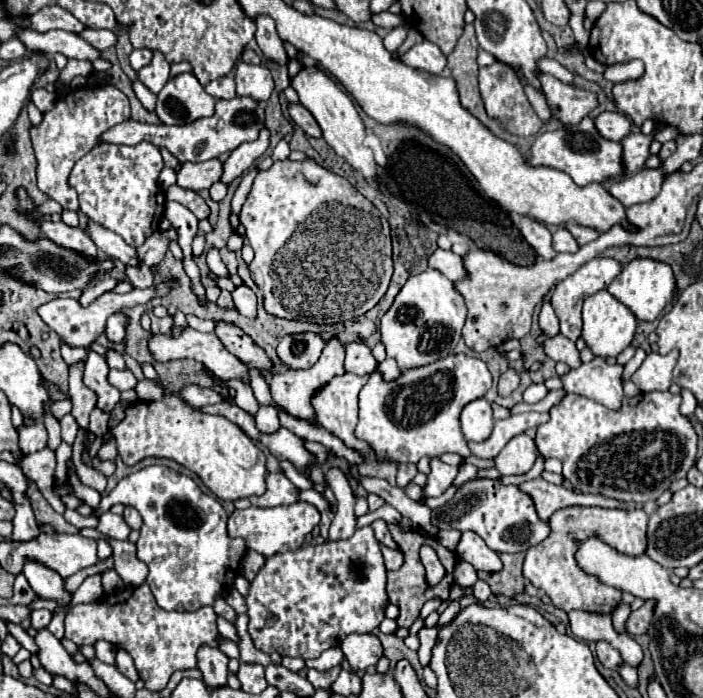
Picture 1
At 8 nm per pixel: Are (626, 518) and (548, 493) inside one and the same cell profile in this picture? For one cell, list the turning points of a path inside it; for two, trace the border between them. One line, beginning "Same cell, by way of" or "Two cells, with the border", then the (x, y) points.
Two cells, with the border (549, 522), (551, 515), (553, 515), (555, 511), (558, 511), (559, 509), (564, 509), (565, 507), (580, 505), (630, 509), (632, 506)

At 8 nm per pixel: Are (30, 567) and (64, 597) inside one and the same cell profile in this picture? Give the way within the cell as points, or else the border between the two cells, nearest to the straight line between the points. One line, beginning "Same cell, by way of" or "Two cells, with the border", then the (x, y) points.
Same cell, by way of (51, 590)

